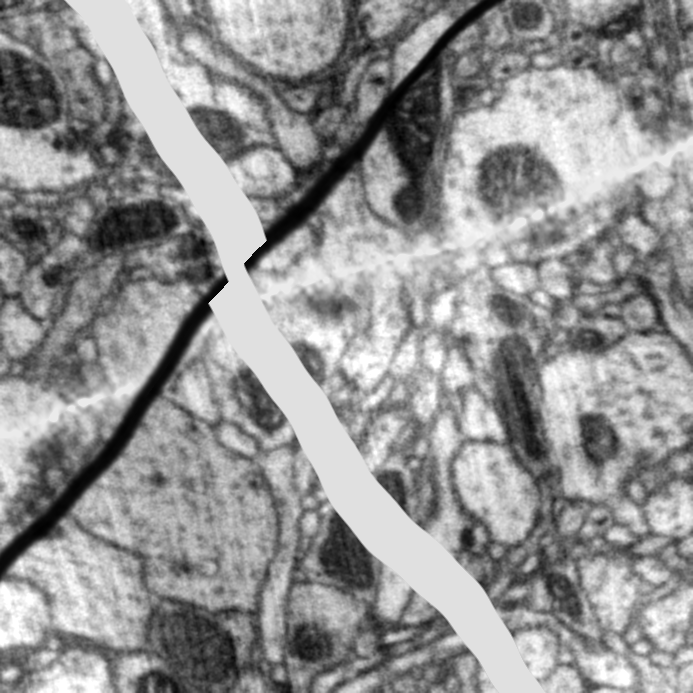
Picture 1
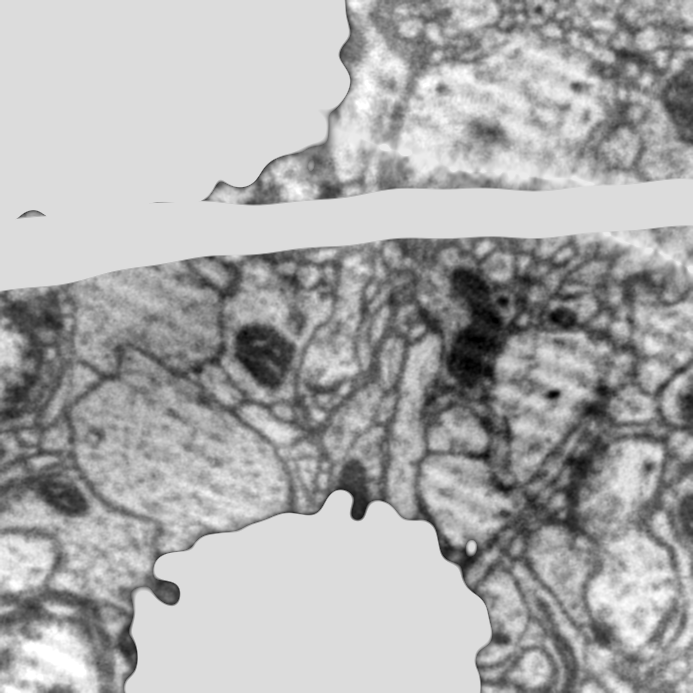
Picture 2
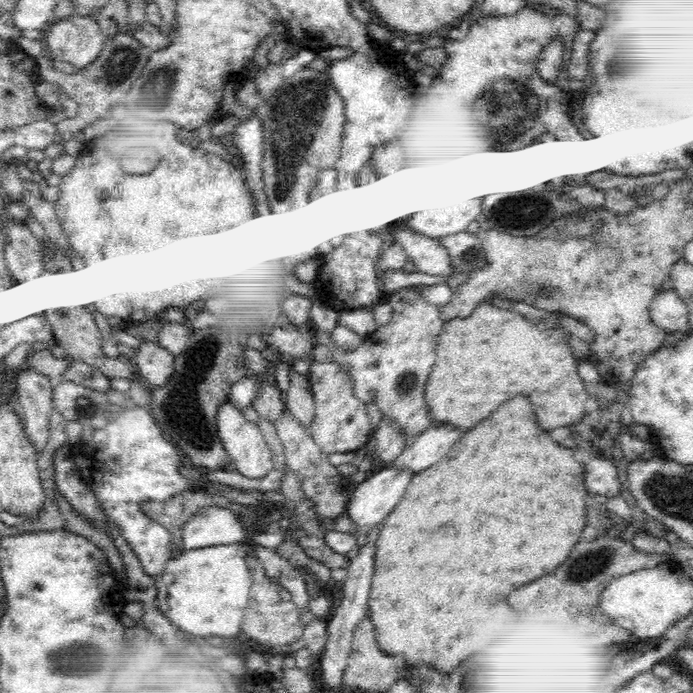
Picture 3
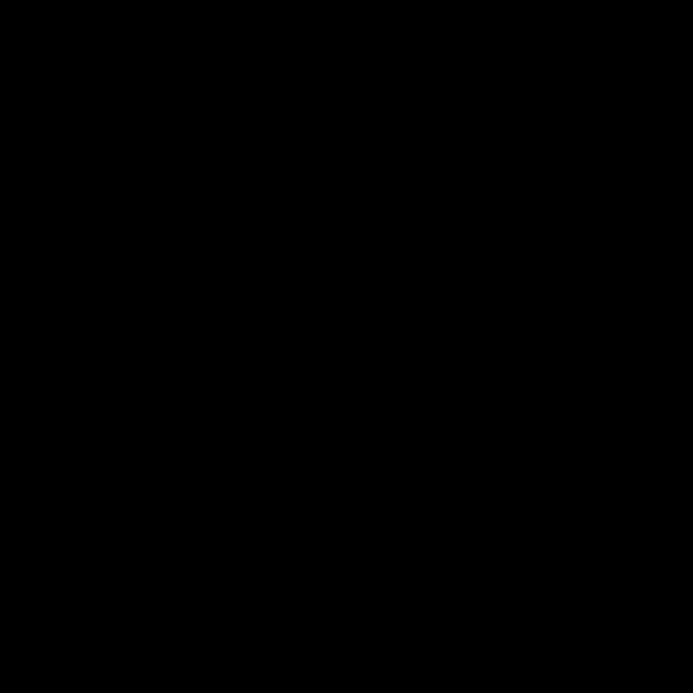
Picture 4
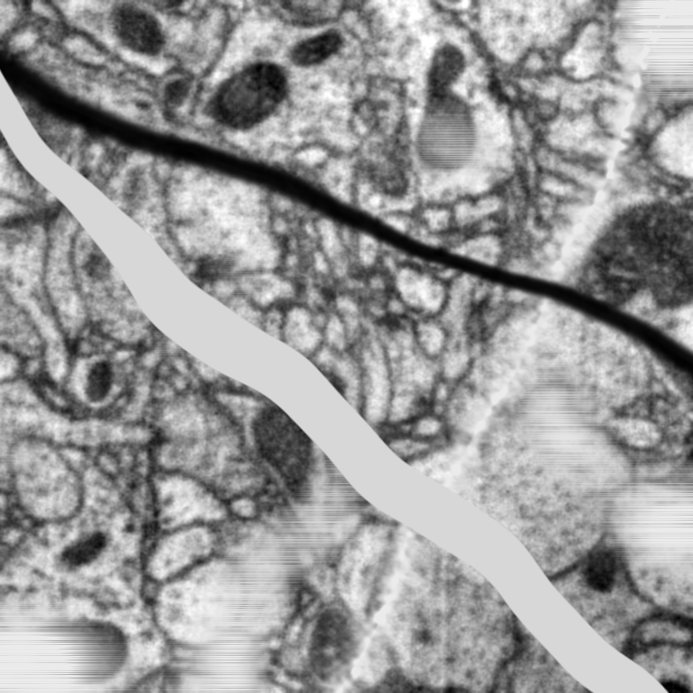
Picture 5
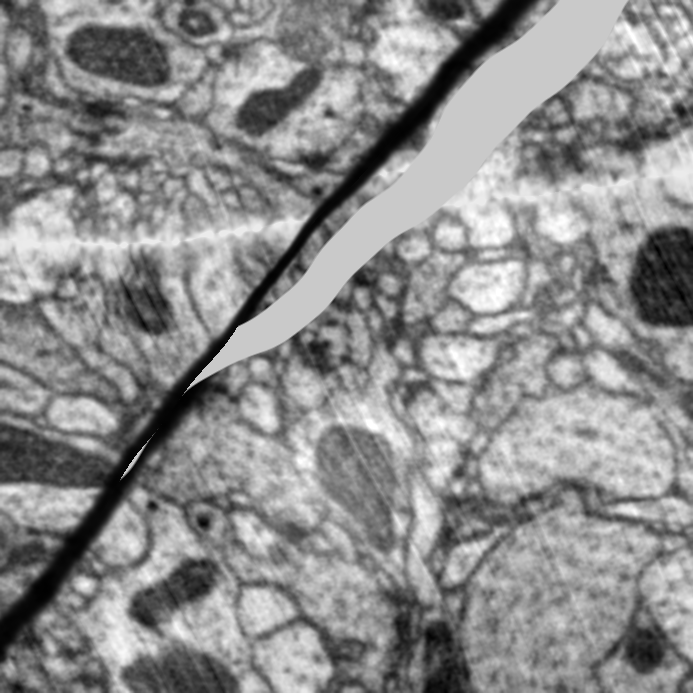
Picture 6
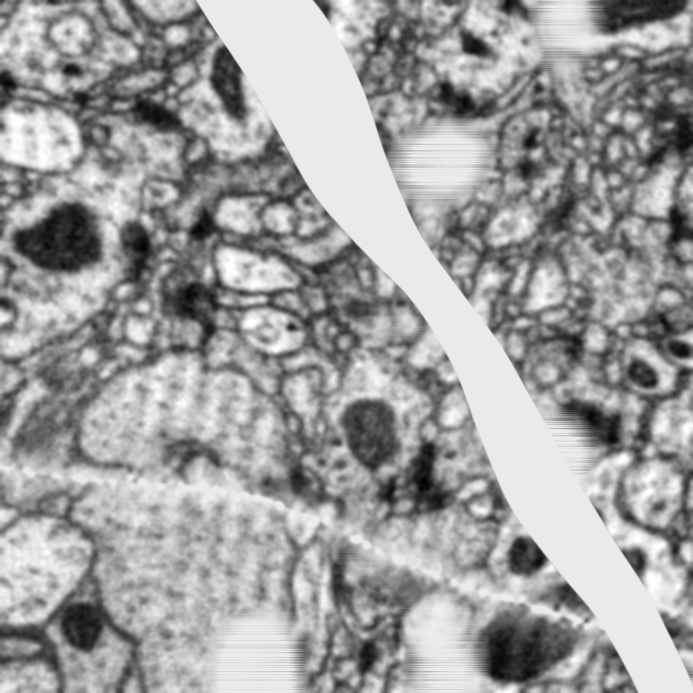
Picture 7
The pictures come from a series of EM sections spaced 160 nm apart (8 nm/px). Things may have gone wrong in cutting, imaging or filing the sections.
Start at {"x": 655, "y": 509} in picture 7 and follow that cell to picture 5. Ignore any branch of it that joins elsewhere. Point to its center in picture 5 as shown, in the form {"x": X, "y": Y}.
{"x": 47, "y": 488}

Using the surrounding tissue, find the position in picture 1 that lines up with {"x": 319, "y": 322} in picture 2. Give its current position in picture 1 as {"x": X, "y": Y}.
{"x": 347, "y": 329}

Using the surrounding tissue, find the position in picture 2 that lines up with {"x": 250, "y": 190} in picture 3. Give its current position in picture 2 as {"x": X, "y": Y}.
{"x": 402, "y": 113}

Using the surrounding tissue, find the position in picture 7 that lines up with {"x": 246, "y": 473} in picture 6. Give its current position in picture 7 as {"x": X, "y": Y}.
{"x": 470, "y": 455}

